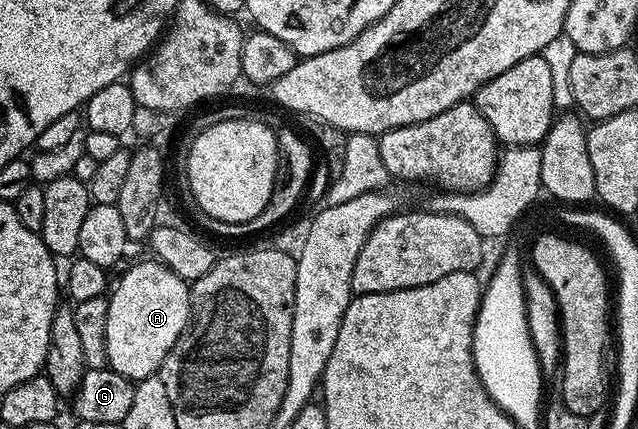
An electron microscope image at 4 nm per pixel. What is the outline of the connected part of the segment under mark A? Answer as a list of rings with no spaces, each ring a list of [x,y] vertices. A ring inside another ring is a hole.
[[[155,260],[130,267],[115,286],[110,290],[106,316],[108,365],[122,376],[139,380],[158,369],[182,336],[192,317],[192,292],[189,283]]]

